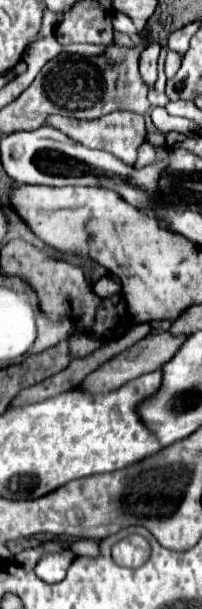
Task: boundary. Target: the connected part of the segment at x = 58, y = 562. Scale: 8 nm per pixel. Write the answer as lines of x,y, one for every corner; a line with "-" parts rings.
62,550
62,552
54,552
54,554
44,554
38,564
36,564
36,574
44,580
44,582
60,582
66,572
68,566
74,562
76,554
72,550

